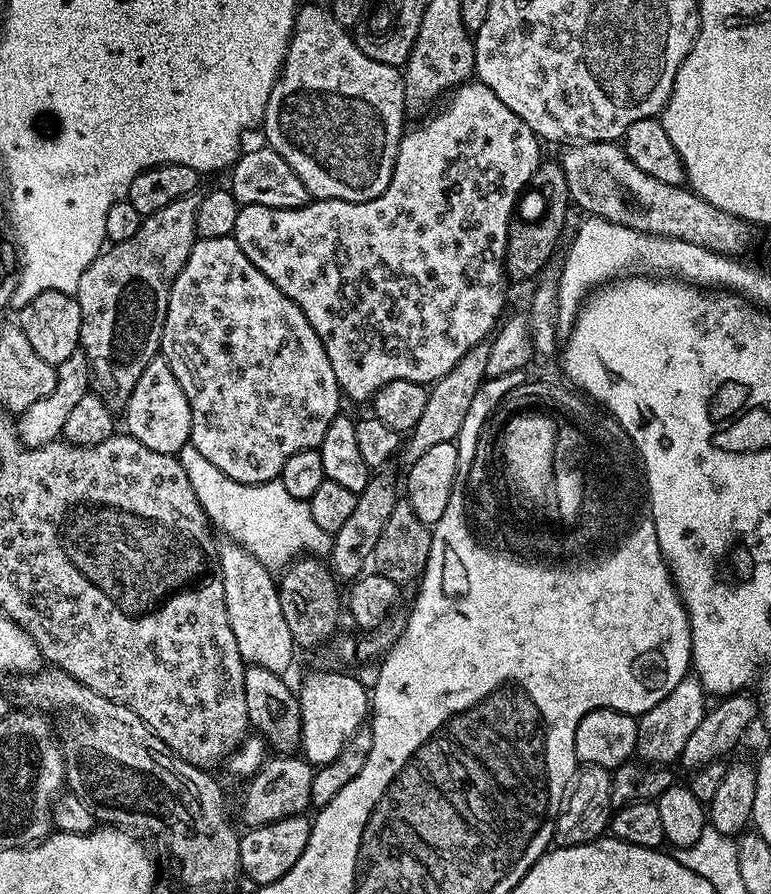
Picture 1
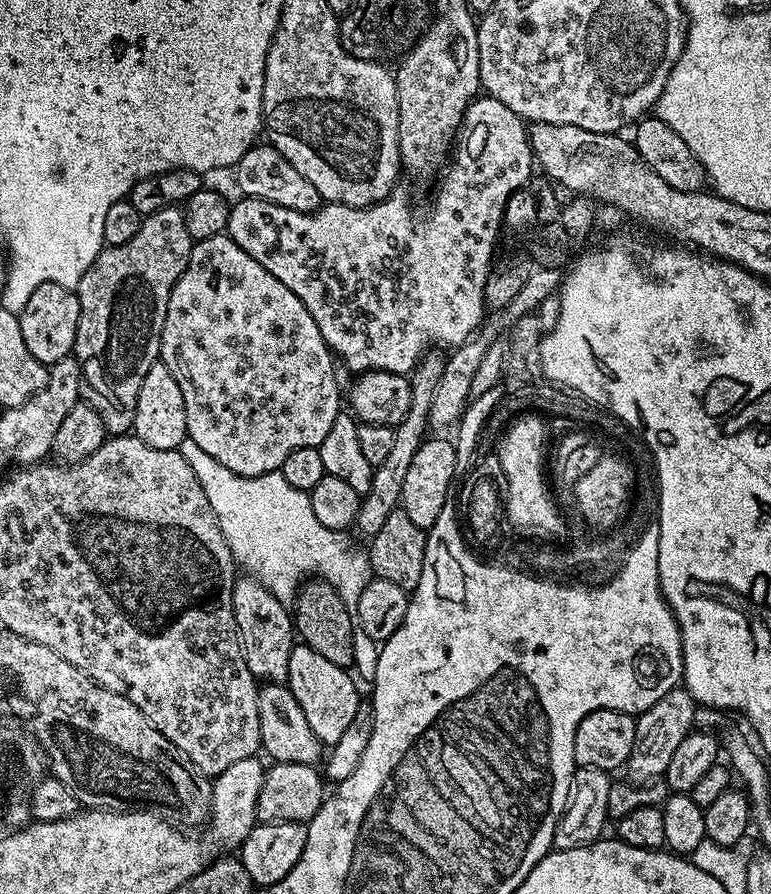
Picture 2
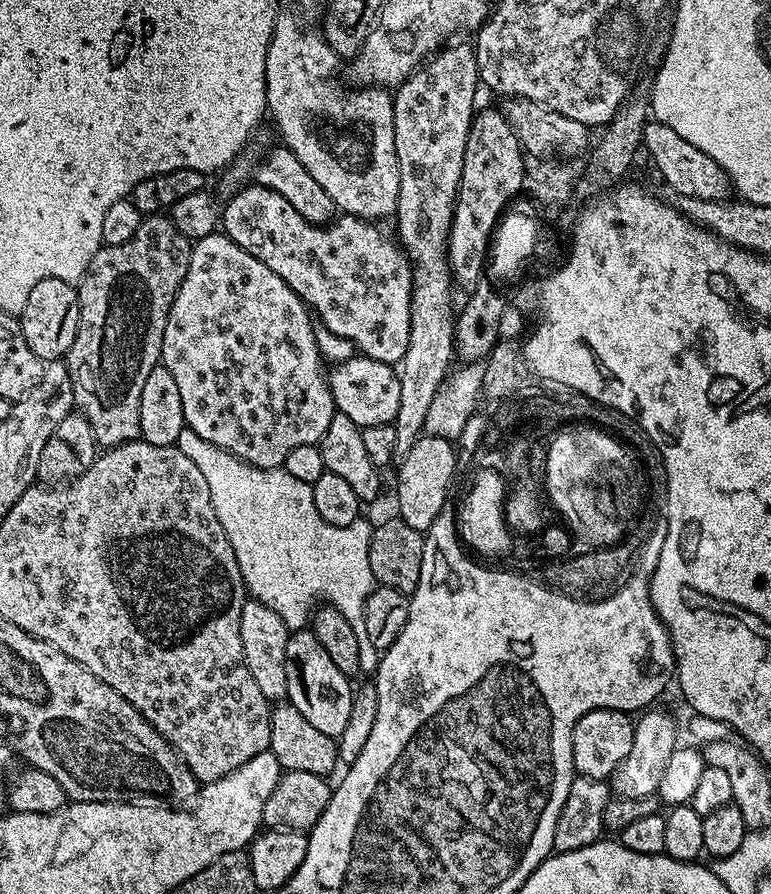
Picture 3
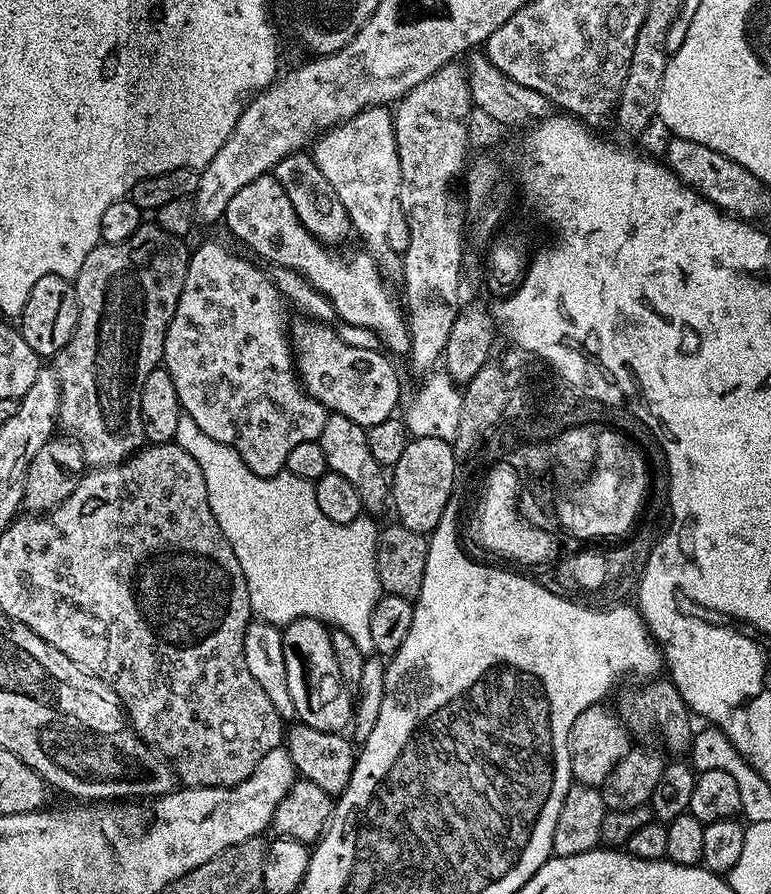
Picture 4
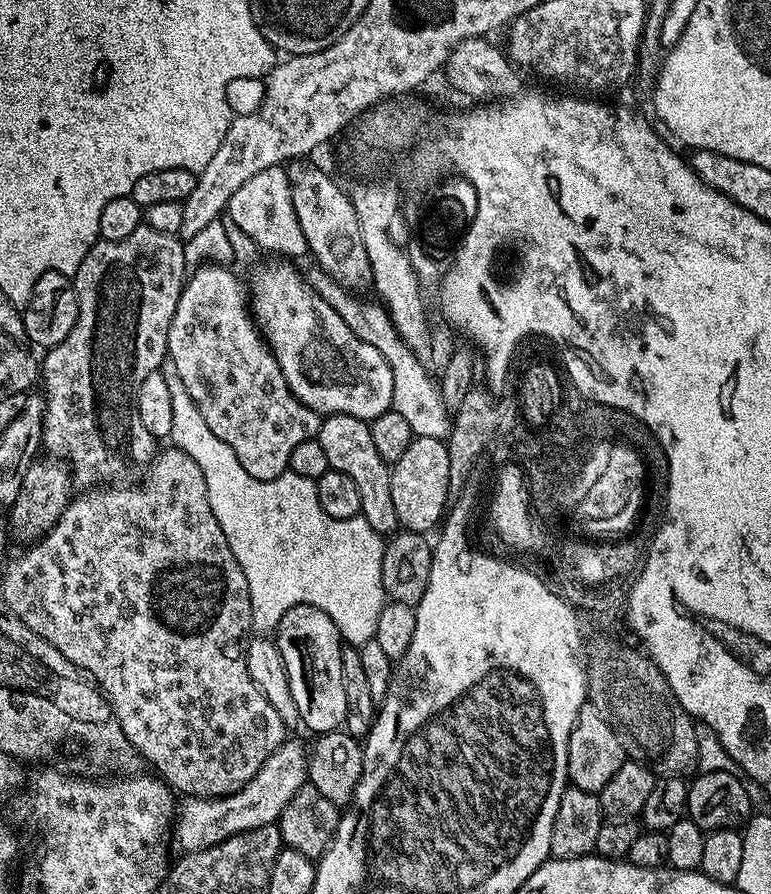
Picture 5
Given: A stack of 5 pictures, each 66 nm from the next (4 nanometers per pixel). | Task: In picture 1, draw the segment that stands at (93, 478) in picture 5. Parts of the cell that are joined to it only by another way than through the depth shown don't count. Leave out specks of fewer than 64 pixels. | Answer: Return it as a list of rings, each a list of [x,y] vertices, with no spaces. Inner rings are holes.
[[[195,195],[178,198],[178,202],[170,202],[170,206],[162,206],[162,210],[144,217],[142,226],[138,226],[138,231],[126,238],[126,242],[105,247],[96,260],[90,262],[78,282],[78,290],[74,295],[82,310],[80,348],[88,355],[96,395],[102,397],[114,414],[123,413],[124,405],[127,404],[138,378],[142,378],[142,370],[146,370],[149,362],[160,352],[170,290],[182,266],[186,266],[190,250],[198,239],[196,201]]]

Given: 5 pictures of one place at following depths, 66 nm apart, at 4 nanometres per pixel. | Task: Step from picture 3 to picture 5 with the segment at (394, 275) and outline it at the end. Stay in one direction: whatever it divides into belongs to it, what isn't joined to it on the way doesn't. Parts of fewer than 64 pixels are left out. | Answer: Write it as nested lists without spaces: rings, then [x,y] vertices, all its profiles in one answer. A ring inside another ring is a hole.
[[[277,166],[258,170],[250,182],[242,182],[238,190],[234,190],[234,198],[230,198],[226,216],[240,230],[254,240],[260,250],[265,253],[277,252],[280,258],[296,258],[292,256],[309,255],[308,243],[302,234],[302,226],[298,226],[298,218],[294,214],[294,202],[290,198],[290,182],[287,167]]]

